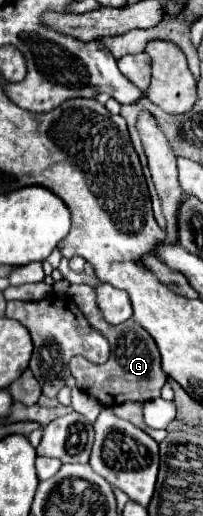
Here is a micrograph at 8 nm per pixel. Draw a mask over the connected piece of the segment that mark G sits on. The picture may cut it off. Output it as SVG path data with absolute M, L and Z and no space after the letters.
M72 284L68 290L68 296L76 300L80 310L88 318L88 322L108 338L110 348L112 348L110 358L104 364L92 364L84 356L74 356L70 360L70 370L72 370L72 376L76 378L76 386L84 390L86 394L98 398L98 402L104 406L118 406L128 400L148 402L148 400L158 398L166 382L166 374L160 368L160 352L154 338L134 320L126 320L124 324L118 324L118 326L108 324L104 316L100 316L100 308L96 304L96 290L92 286Z

